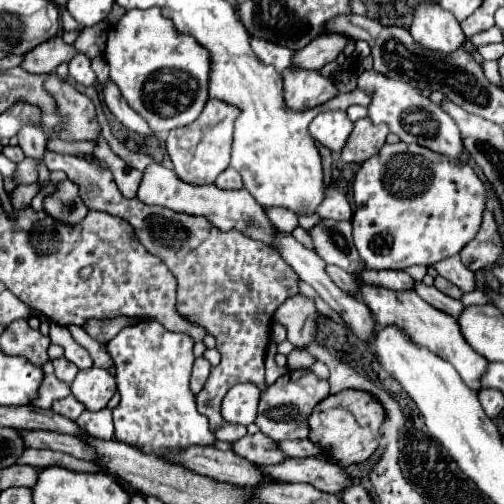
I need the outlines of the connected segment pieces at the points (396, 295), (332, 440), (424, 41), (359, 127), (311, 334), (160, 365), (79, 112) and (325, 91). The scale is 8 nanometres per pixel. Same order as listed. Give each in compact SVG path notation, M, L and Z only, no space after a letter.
M365 283L361 287L361 299L373 311L373 315L375 315L375 319L377 319L379 325L395 323L397 327L405 329L417 345L427 347L433 353L437 353L441 359L449 361L457 369L457 373L463 377L463 381L471 389L479 391L479 379L481 379L481 375L487 369L487 359L481 357L479 353L475 353L467 345L467 341L463 339L463 335L459 331L459 325L457 325L455 317L451 317L451 315L447 315L447 313L431 307L429 303L425 303L423 299L419 299L419 295L415 291L387 291L383 287L371 287L369 283Z
M355 389L339 391L335 395L329 395L327 399L323 399L323 403L319 403L319 407L315 407L313 415L309 417L309 439L323 445L323 449L329 451L331 459L335 459L343 467L363 463L377 451L383 439L381 425L385 423L385 415L387 413L379 399L375 399L375 395Z
M439 3L419 5L409 33L417 43L431 51L451 53L463 49L463 43L467 43L459 21L449 11L443 11Z
M371 119L355 121L353 133L349 135L347 147L341 153L343 163L363 163L379 153L389 135L389 127L385 123L375 125Z
M295 295L291 297L289 301L285 301L277 311L275 311L275 321L285 325L287 329L287 341L293 343L295 349L305 349L309 343L315 341L317 337L317 309L315 309L315 301L311 297L305 297L305 295Z
M139 323L119 331L105 343L105 349L115 363L117 389L121 393L121 403L113 409L117 441L159 457L193 445L215 447L215 433L207 417L197 411L195 395L189 389L195 361L189 335L171 333L161 323Z
M55 73L47 77L45 87L55 97L59 113L65 117L65 127L61 131L61 137L65 141L97 139L101 127L97 125L95 119L93 101L87 99L83 93L79 93L71 83L59 81Z
M289 65L283 71L285 103L293 111L313 109L337 95L333 81L319 75L319 71L303 71L303 67Z

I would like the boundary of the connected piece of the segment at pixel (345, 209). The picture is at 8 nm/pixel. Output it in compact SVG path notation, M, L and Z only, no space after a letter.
M327 189L323 203L315 211L319 217L329 217L329 219L351 219L351 205L343 193L337 189Z

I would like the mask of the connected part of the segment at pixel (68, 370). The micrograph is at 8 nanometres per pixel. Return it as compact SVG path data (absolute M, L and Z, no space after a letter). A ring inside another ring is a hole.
M65 357L55 359L55 361L53 361L53 367L55 367L57 379L63 381L63 383L67 383L67 385L73 383L73 379L75 379L75 375L77 375L77 371L79 371L79 369L77 369L71 361L67 361Z

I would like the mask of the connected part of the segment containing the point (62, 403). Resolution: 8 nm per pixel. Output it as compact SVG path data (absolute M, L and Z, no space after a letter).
M67 395L65 399L57 399L55 405L51 405L51 409L53 409L55 413L59 413L59 415L71 419L71 421L75 421L75 419L85 411L85 405L79 403L73 395Z

